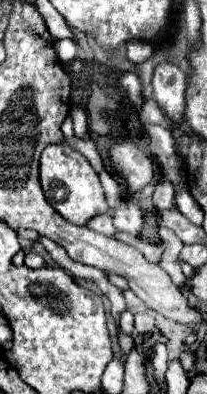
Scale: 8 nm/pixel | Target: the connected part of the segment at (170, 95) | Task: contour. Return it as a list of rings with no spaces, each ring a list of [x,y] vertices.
[[[170,62],[158,64],[154,68],[152,88],[154,88],[154,100],[164,110],[166,118],[174,122],[174,128],[178,128],[184,112],[186,72],[182,72],[176,64]]]

